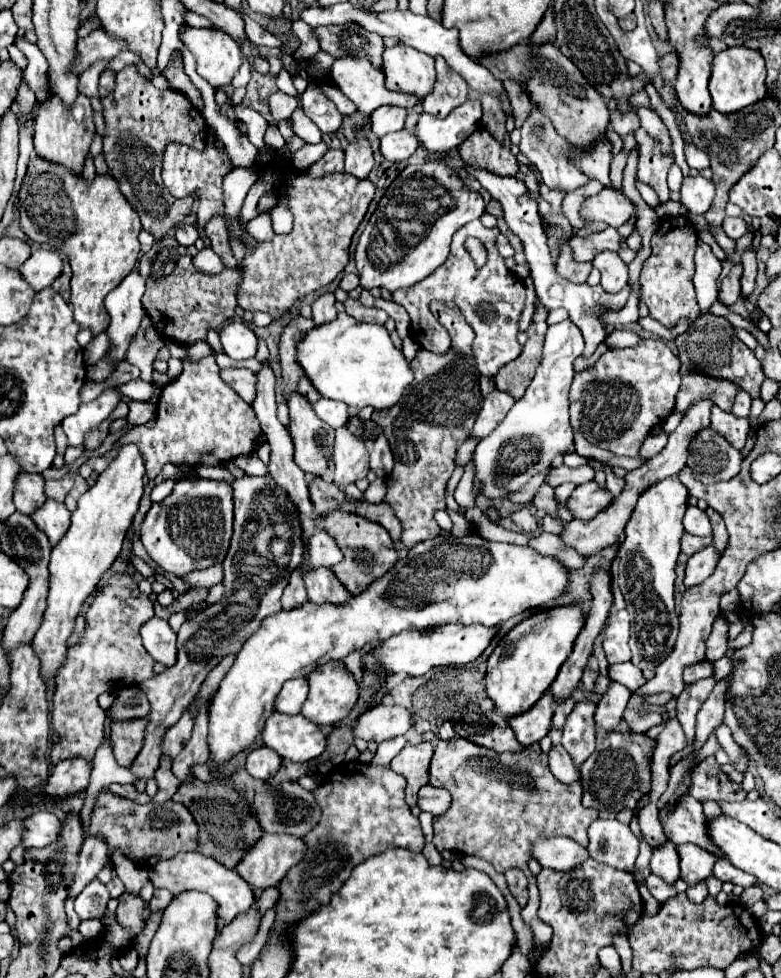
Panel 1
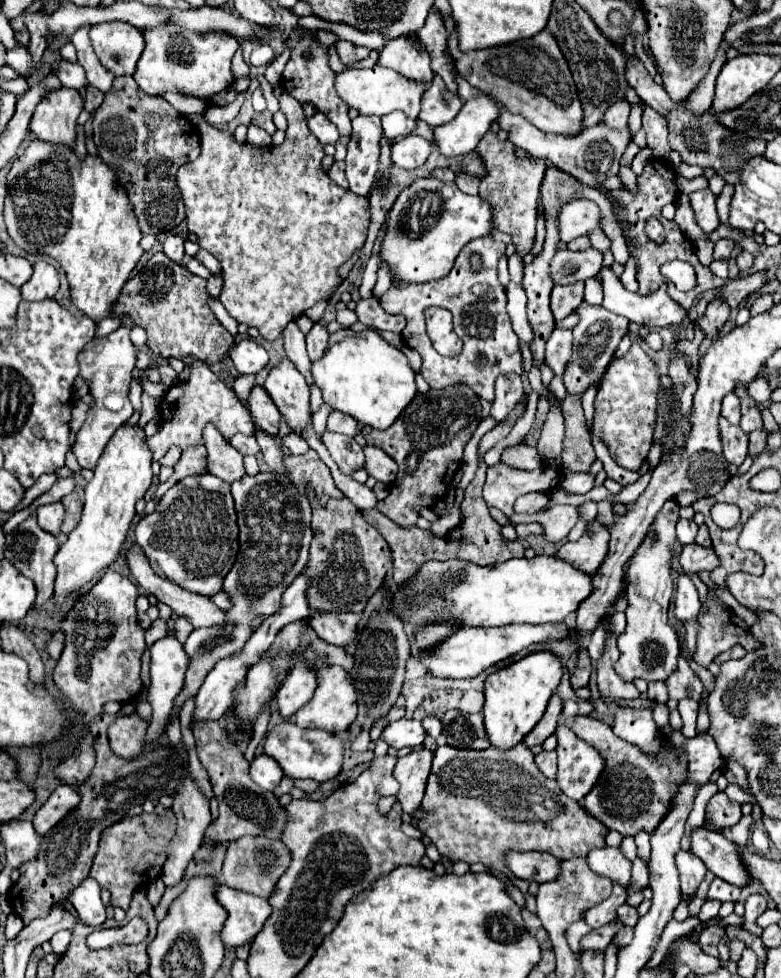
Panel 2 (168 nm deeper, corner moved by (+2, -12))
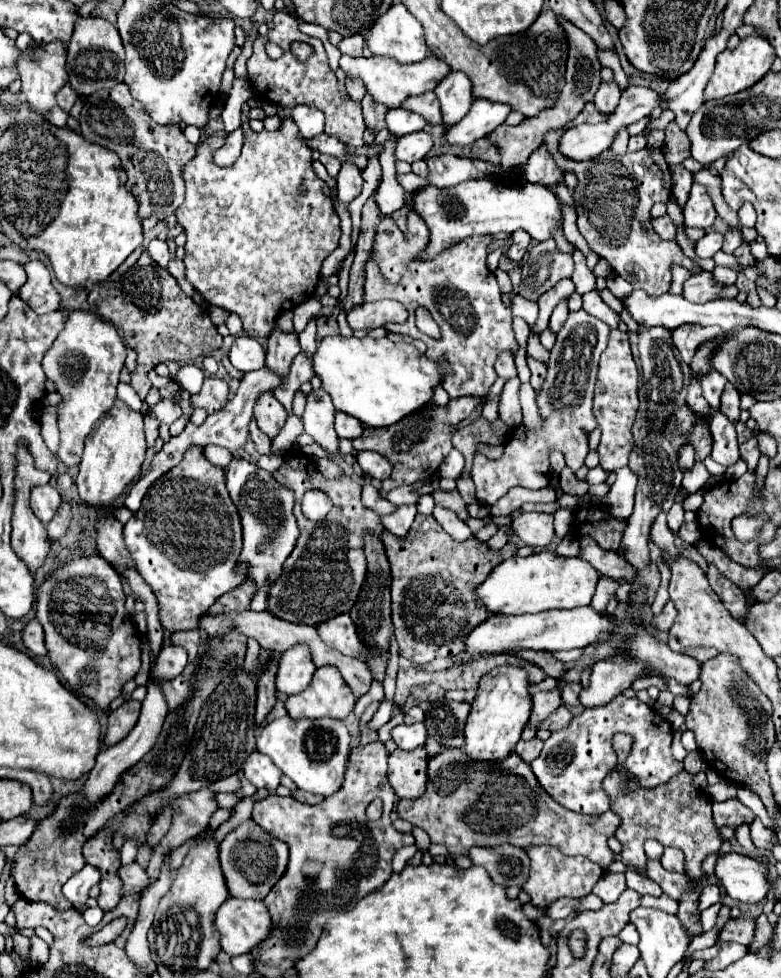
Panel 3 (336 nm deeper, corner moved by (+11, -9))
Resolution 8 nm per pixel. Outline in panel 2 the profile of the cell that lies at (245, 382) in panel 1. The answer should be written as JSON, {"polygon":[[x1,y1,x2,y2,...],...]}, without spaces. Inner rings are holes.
{"polygon":[[255,385,251,389,247,397,247,409,251,411,251,417,259,429,277,435,281,413,275,407,275,403,271,403,271,397,267,395,267,391,263,391,263,387]]}

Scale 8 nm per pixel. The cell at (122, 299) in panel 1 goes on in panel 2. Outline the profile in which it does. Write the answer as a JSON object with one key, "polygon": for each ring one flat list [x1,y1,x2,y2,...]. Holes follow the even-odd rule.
{"polygon":[[121,315,121,327,113,333,109,333,103,339,95,339,83,347,79,353,79,367,81,367,81,377,89,383,91,395,95,399,95,405,89,411,87,421,77,433,77,439,71,447,75,459,79,461,81,467,93,469,97,465,97,459,103,455,105,445,113,437,113,433,133,415,133,407,129,403,129,381,131,381,131,371,135,369,135,353,137,349,133,347,129,333,135,327,133,319,129,315]]}

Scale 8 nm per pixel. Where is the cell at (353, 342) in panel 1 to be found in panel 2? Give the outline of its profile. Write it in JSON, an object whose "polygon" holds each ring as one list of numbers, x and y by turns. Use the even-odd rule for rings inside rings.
{"polygon":[[339,329,329,337,329,347,325,355,311,363,311,375,315,385,323,391,323,401,341,413,351,415,361,425,371,425,375,429,387,429,399,417,399,413,407,407,407,403,415,397,415,371,409,367,407,357,387,343,377,331,361,331,355,333,353,329]]}

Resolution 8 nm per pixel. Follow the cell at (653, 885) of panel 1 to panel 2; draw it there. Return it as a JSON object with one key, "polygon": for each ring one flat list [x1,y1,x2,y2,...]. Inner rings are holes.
{"polygon":[[711,925,706,929,703,929,699,933,699,943,701,943,701,948,708,955,720,957,717,946,724,935,725,929,720,925]]}

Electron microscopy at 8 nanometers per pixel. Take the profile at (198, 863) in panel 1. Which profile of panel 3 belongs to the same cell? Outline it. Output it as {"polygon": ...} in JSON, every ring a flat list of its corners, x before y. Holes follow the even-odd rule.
{"polygon":[[228,898,216,914,216,928,222,938,222,950,228,956,240,956,270,936,272,916,262,900]]}

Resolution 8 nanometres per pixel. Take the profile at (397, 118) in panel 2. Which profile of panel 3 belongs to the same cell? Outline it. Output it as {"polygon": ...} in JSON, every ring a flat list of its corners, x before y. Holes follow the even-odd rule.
{"polygon":[[394,108,386,114,386,122,388,122,388,130,396,136,404,136,404,134,410,134,410,132,418,132,422,130,428,122,414,114,414,112,408,112,404,108]]}

